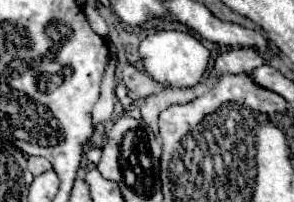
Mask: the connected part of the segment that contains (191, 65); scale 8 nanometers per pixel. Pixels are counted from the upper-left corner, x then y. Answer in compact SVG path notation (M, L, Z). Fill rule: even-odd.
M175 29L147 35L139 45L139 55L143 59L145 71L155 81L159 81L163 87L177 87L177 89L193 89L205 75L211 59L209 49L197 37Z

